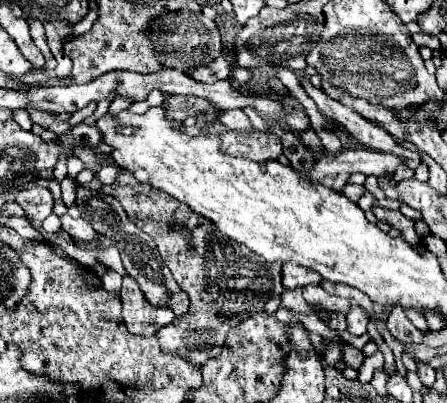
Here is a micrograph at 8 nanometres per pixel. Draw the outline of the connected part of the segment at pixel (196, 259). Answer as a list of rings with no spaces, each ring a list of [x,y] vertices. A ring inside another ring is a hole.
[[[121,170],[117,180],[109,186],[101,186],[99,192],[117,198],[127,214],[147,214],[147,218],[139,222],[141,228],[149,236],[157,238],[155,242],[163,262],[169,266],[179,286],[183,286],[183,290],[189,294],[189,312],[183,318],[175,318],[171,324],[167,324],[169,328],[165,326],[159,330],[161,350],[181,354],[181,358],[189,358],[201,366],[221,352],[227,332],[237,326],[237,322],[263,312],[267,300],[281,296],[281,262],[269,264],[265,260],[249,260],[247,254],[237,254],[233,242],[219,240],[219,230],[213,226],[213,222],[197,216],[169,194],[137,182],[127,170]],[[171,222],[179,226],[175,228],[175,234],[169,234]],[[187,232],[189,236],[193,234],[193,250],[187,248]]]

